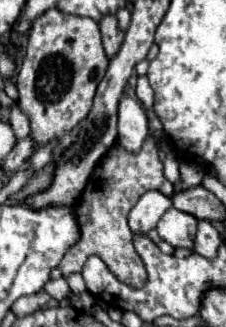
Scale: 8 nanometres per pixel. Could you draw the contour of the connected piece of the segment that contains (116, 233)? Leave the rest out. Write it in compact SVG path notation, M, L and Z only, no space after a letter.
M147 138L139 154L127 154L119 144L111 146L109 152L101 158L99 166L95 168L91 182L87 184L85 192L77 198L73 204L73 210L79 220L81 238L79 242L63 256L59 270L63 278L67 278L73 272L81 272L85 260L89 256L99 256L107 268L121 280L123 284L131 288L143 288L147 282L147 270L143 266L143 260L133 248L131 230L127 224L127 216L135 202L147 192L147 190L159 190L167 196L173 194L173 184L163 174L163 162L157 154L157 144L153 138Z

